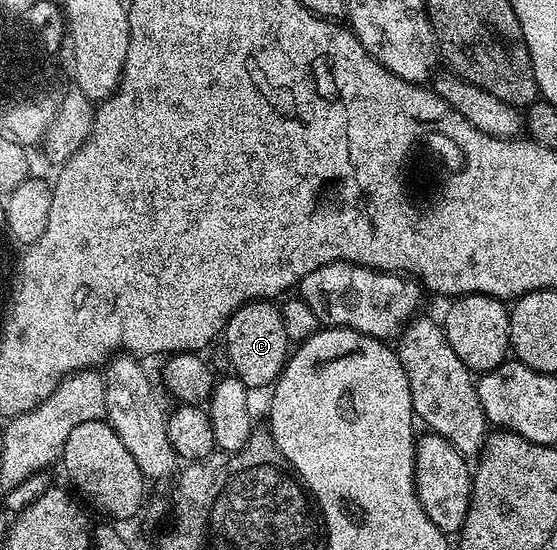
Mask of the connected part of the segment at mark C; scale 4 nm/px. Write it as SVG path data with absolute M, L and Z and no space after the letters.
M272 300L250 303L228 323L228 328L222 335L223 341L228 341L231 373L252 392L262 389L263 386L271 387L284 373L284 363L290 357L288 324L285 315L280 315L276 305Z

